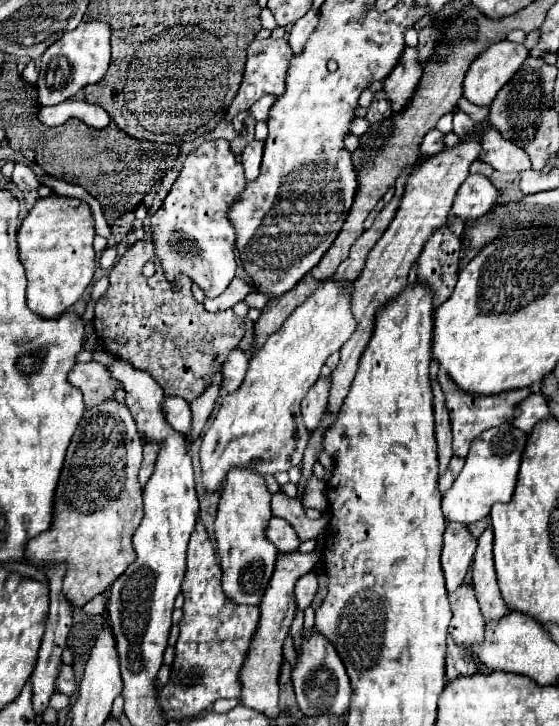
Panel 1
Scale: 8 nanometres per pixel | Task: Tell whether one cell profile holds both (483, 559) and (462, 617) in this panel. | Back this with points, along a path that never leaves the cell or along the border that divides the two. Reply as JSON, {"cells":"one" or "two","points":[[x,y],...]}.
{"cells":"two","points":[[468,580],[475,588],[476,598],[479,602],[485,621]]}

